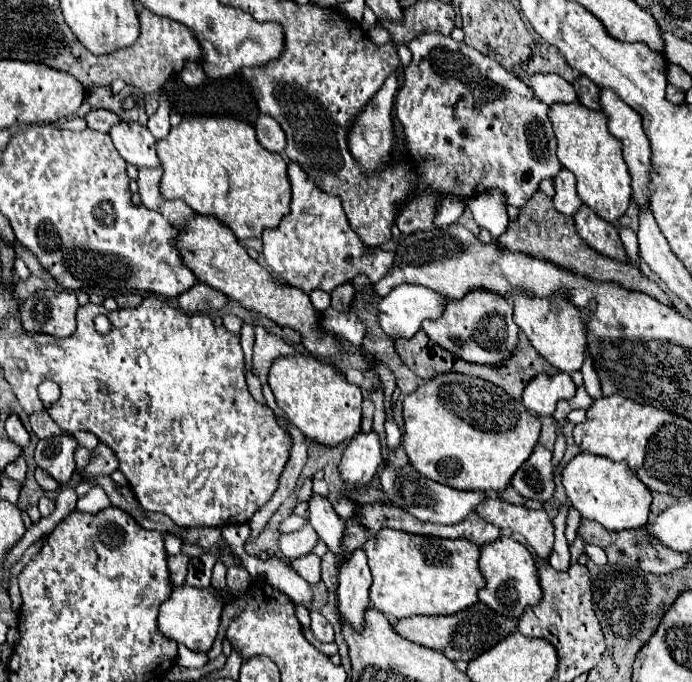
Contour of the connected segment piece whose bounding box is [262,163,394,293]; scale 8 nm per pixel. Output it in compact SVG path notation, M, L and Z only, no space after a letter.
M288 163L288 179L292 185L290 213L278 227L262 233L264 257L278 281L310 293L312 289L332 291L334 287L352 281L358 273L368 275L372 283L378 283L388 275L394 263L394 253L382 251L380 247L366 251L366 245L360 243L358 235L350 229L338 197L322 193L298 163Z

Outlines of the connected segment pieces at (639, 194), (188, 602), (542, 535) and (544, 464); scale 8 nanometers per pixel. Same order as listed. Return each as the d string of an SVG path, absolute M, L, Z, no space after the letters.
M602 89L600 93L600 103L602 103L602 111L608 115L608 127L610 133L614 137L618 137L624 145L624 159L632 177L632 193L634 193L634 201L638 207L650 207L650 199L652 199L652 187L650 187L650 179L652 179L652 147L650 141L642 129L642 117L630 107L626 105L620 97L616 97L610 89Z
M180 585L180 587L174 587L170 597L160 605L158 629L162 631L162 635L174 639L176 643L182 643L192 651L204 651L206 653L216 639L222 609L224 609L224 603L220 599L220 593L214 587L200 589L200 587Z
M488 497L482 503L478 515L498 529L512 529L526 537L540 559L548 559L554 545L554 525L544 509L528 509L522 505L506 503L498 497Z
M536 445L532 455L514 473L512 483L516 493L528 499L548 501L554 493L554 473L552 473L552 451Z

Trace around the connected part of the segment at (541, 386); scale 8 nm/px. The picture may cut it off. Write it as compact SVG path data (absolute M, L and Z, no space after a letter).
M540 373L524 389L522 403L534 415L550 417L552 411L556 409L556 403L562 399L572 399L574 393L576 385L572 383L568 373L556 373L556 375Z

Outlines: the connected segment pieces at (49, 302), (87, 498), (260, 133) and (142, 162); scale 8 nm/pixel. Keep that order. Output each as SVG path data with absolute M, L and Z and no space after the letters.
M40 289L28 297L22 307L22 325L26 331L40 331L54 337L68 337L76 331L78 299L72 291Z
M92 487L82 499L78 499L78 511L80 513L98 513L102 509L110 507L110 499L100 487Z
M260 115L256 119L256 137L268 151L274 151L274 153L280 153L282 157L286 157L284 131L276 121L272 121L270 115Z
M118 123L110 129L110 137L114 147L122 155L126 163L136 167L158 167L160 161L156 157L156 139L148 131L148 127L138 123Z

